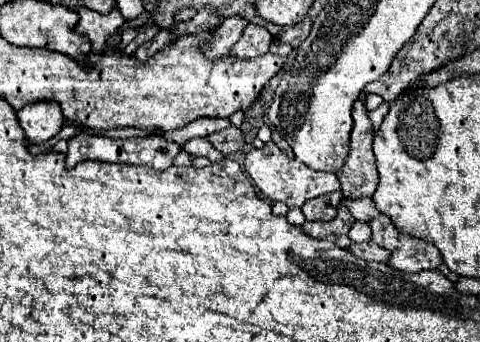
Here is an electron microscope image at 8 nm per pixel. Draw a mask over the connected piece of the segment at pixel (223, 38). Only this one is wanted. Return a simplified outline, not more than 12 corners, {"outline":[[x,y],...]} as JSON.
{"outline":[[240,16],[218,26],[206,44],[206,56],[230,54],[248,20]]}

